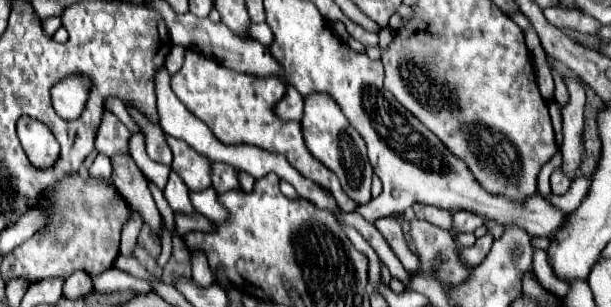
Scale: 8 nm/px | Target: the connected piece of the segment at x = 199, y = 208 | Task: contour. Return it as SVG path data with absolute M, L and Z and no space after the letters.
M212 187L206 191L190 192L189 196L196 213L208 219L226 219L226 213L218 207L218 193Z

